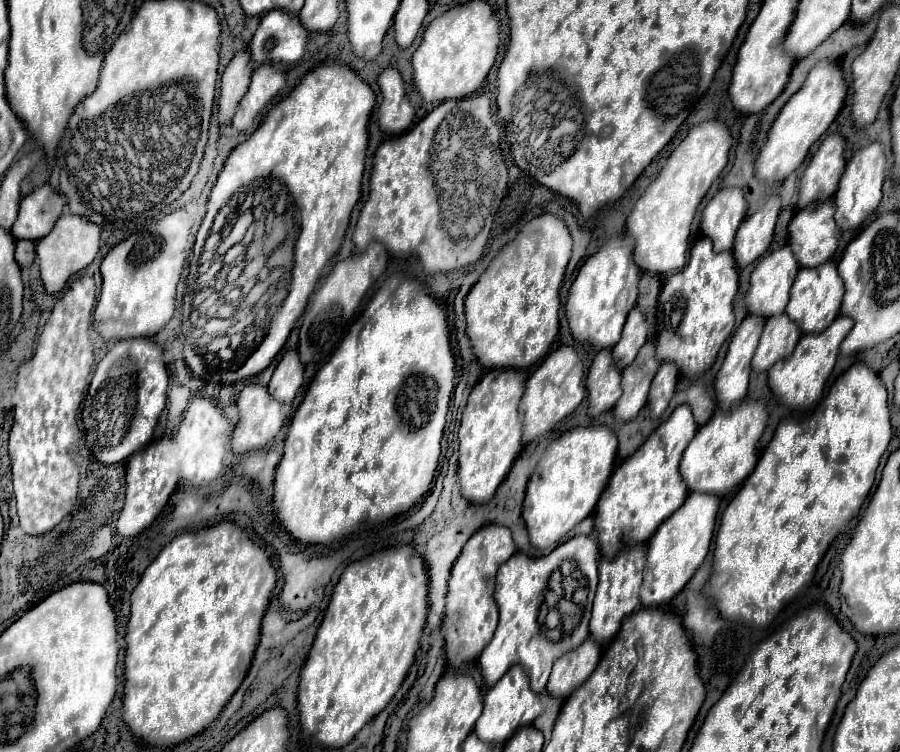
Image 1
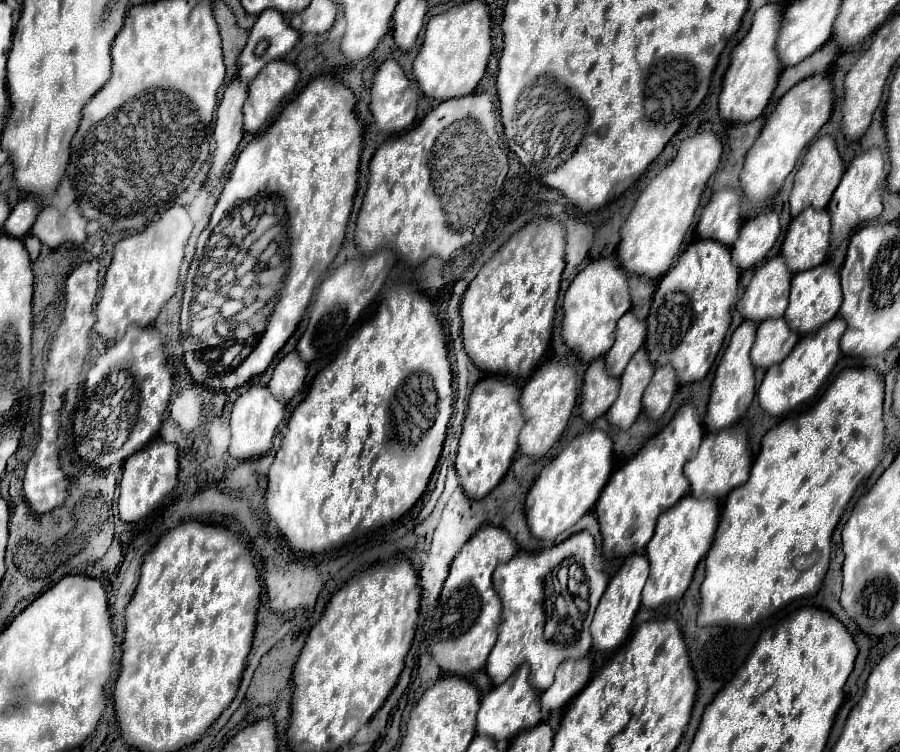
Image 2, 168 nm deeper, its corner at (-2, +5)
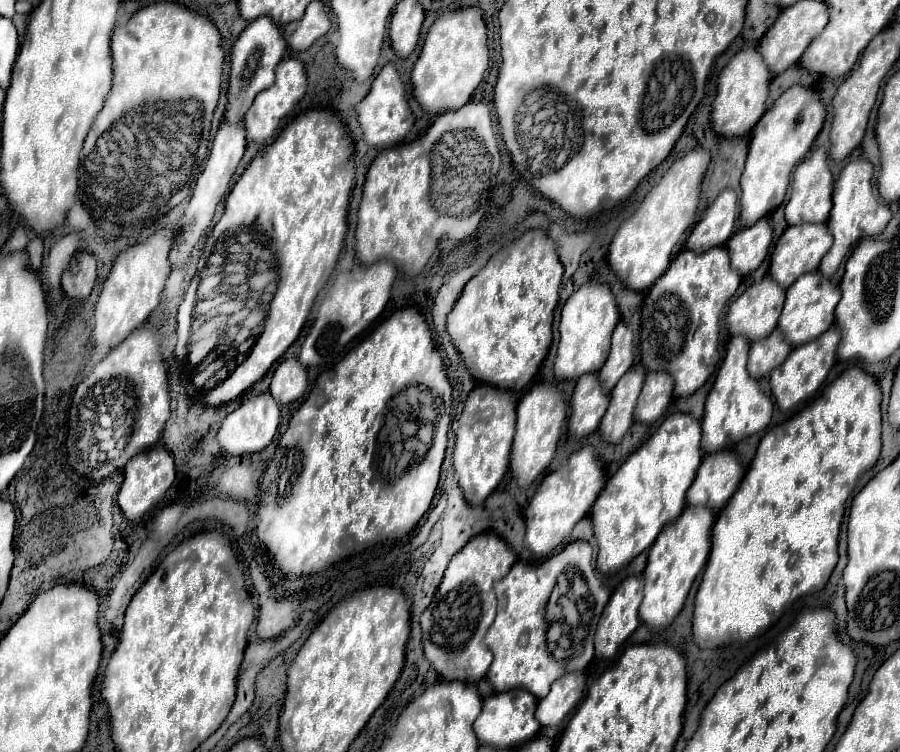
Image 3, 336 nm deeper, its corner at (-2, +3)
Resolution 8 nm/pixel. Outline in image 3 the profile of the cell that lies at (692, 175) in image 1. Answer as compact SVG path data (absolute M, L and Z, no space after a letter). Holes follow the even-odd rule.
M697 148L679 158L659 184L645 196L637 212L627 218L609 244L609 268L635 292L645 292L669 268L673 246L693 226L695 210L699 204L701 180L709 164L709 152Z

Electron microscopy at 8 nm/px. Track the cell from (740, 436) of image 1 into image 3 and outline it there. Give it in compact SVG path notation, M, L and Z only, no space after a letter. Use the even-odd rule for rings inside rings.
M731 450L705 456L687 490L687 506L709 506L713 512L719 512L737 490L743 474L739 458Z

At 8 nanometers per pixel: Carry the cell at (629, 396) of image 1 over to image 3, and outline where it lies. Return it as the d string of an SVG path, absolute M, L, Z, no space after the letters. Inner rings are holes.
M633 366L613 388L609 408L601 420L599 436L605 442L619 444L633 424L633 408L639 398L641 386L645 382L647 370L643 366Z

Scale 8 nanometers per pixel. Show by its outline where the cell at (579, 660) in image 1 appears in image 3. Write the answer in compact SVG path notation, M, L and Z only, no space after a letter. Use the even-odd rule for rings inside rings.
M569 672L551 684L551 692L537 704L537 720L541 726L555 726L563 722L577 706L585 690L585 674Z

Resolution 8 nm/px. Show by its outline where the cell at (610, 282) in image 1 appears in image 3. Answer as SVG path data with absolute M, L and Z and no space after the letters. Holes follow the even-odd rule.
M593 280L583 284L577 292L573 292L561 310L561 320L559 320L561 338L559 338L555 366L553 366L555 378L577 380L583 374L599 372L607 360L611 334L617 322L619 322L617 302L607 284L599 284Z

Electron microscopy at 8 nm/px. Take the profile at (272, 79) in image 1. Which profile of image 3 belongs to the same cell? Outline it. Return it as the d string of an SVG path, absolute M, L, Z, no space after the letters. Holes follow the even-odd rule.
M283 58L277 64L277 74L275 74L275 82L271 88L263 90L261 94L257 94L253 106L249 108L249 112L245 114L245 128L247 128L247 142L265 142L269 140L275 130L279 128L281 120L297 106L297 102L303 98L305 90L307 90L307 74L305 74L305 66L301 60L297 58Z

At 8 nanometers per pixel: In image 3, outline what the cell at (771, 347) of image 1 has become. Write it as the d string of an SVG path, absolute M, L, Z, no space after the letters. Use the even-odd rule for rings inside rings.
M773 330L773 334L769 334L767 338L751 344L747 370L753 378L763 378L773 368L781 366L781 362L785 362L785 358L789 356L789 352L791 352L791 344L783 338L779 330Z

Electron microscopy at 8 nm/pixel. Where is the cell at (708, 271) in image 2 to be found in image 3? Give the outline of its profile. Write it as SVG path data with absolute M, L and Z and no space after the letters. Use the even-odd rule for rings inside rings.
M717 246L701 254L693 250L683 250L671 262L669 270L649 288L643 302L643 312L641 312L641 344L639 344L641 362L645 364L649 372L663 370L663 372L673 374L675 396L691 396L715 372L715 366L719 360L717 340L719 340L719 330L721 330L721 318L723 318L729 298L737 292L739 284L741 284L741 276L737 274L737 270L729 266L727 250Z

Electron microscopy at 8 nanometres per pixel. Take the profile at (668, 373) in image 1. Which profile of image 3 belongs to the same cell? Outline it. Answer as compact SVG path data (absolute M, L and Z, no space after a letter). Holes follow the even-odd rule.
M649 372L635 406L635 422L657 422L673 398L673 378L665 372Z

